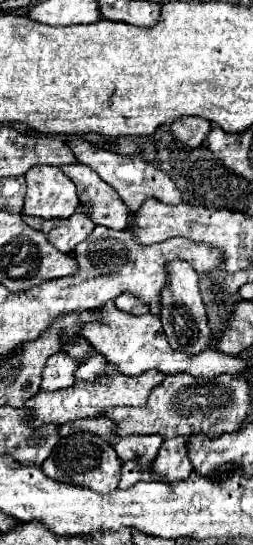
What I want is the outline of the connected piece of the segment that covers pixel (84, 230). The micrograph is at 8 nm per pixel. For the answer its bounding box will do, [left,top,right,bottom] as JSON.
[22,213,94,255]

